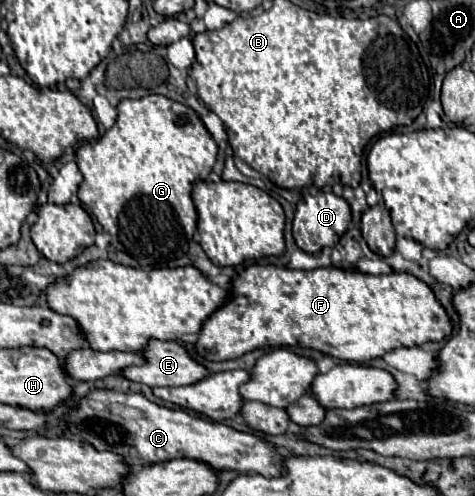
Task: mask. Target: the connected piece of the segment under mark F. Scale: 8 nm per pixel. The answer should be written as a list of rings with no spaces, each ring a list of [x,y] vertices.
[[[253,264],[233,278],[231,300],[203,324],[197,348],[207,360],[221,362],[257,348],[303,346],[363,364],[403,346],[443,342],[451,334],[453,320],[435,292],[413,274],[369,276],[341,266],[305,272]]]

